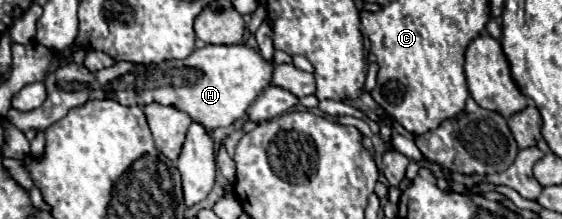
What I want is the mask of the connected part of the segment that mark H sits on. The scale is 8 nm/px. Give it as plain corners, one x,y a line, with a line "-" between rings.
236,43
236,45
206,45
202,49
196,49
188,59
184,61
164,61
162,65
130,65
130,63
116,63
110,69
102,69
98,73
90,73
86,67
78,67
76,63
68,61
62,63
54,73
46,75
46,89
48,89
48,101
46,105
52,107
52,117
56,115
56,121
62,119
72,107
84,105
88,99
116,99
124,105
148,105
148,103
162,103
162,105
176,105
182,111
186,111
192,121
204,123
210,131
216,127
230,127
236,119
244,117
246,109
252,105
252,101
272,83
272,71
274,63
266,61
256,49

